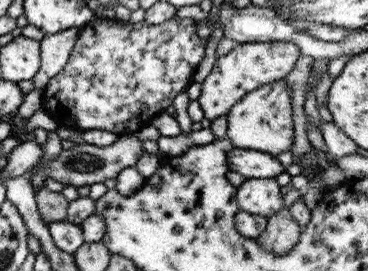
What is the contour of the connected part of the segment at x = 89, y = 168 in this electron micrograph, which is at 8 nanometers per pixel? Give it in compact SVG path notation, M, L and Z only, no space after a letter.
M133 134L119 135L115 142L105 147L95 147L89 144L75 144L69 149L61 150L55 159L51 159L49 163L45 163L41 169L37 169L37 173L31 177L31 188L37 191L45 187L45 179L51 178L59 181L63 186L65 184L75 187L83 185L91 185L91 183L101 183L103 180L115 178L116 175L125 169L125 167L133 167L135 161L143 155L142 141Z

